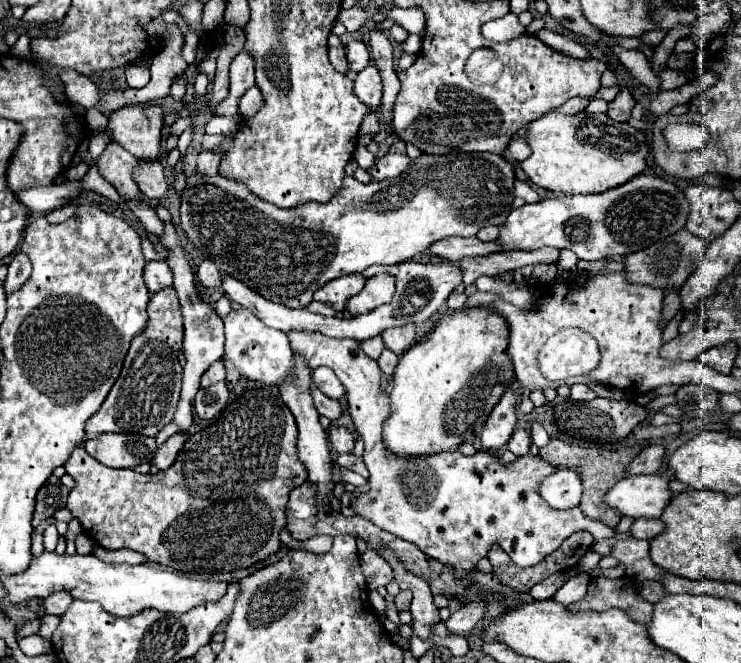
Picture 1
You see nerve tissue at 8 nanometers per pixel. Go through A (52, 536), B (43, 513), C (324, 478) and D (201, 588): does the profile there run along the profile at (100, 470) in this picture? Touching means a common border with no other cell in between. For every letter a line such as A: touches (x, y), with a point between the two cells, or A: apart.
A: apart
B: touches (67, 498)
C: touches (297, 433)
D: touches (168, 568)

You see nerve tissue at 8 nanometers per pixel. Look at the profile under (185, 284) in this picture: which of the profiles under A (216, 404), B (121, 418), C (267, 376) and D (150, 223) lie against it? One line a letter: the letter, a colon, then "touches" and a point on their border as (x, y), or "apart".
A: touches (193, 400)
B: touches (181, 313)
C: touches (223, 337)
D: touches (163, 230)

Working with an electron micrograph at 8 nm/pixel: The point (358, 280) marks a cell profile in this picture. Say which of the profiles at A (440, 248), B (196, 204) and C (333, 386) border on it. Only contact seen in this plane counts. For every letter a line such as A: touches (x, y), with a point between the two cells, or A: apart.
A: apart
B: touches (333, 280)
C: apart

